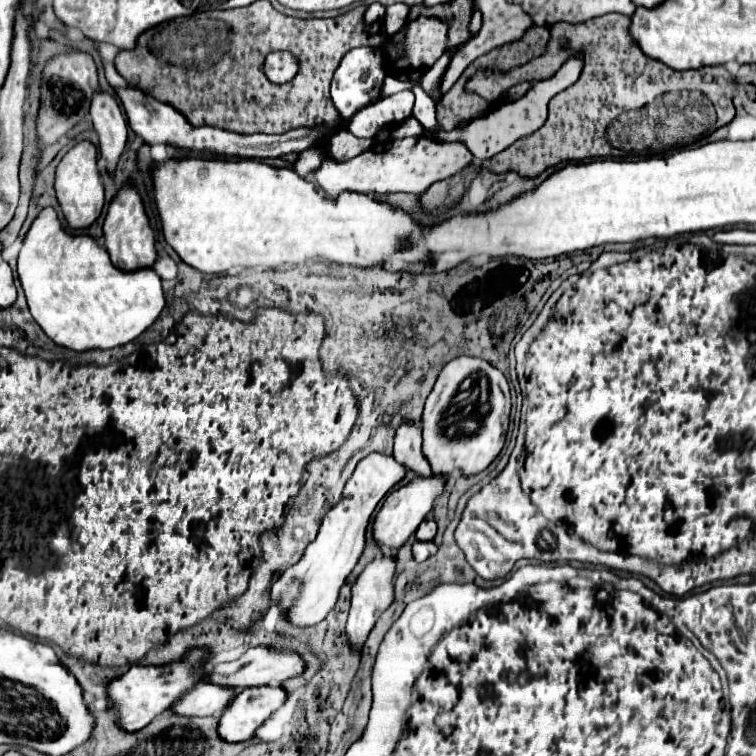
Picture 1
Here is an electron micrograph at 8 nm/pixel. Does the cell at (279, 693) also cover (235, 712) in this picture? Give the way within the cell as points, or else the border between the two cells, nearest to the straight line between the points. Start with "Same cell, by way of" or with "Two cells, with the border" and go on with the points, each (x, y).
Same cell, by way of (255, 704)

